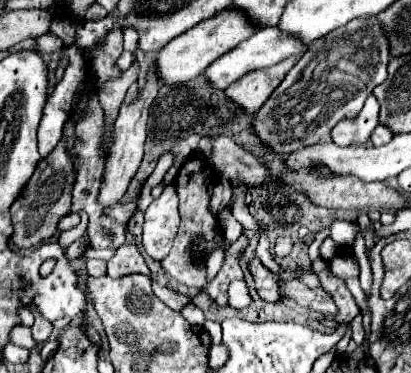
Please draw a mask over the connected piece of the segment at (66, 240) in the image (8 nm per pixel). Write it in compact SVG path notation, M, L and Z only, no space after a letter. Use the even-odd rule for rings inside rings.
M80 210L78 214L81 218L80 223L75 228L63 231L57 241L64 250L67 249L73 242L84 237L84 233L89 222L88 215L84 210Z

